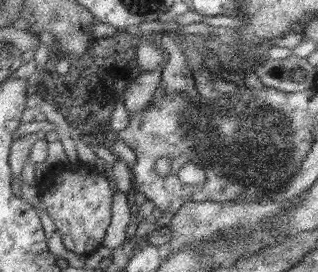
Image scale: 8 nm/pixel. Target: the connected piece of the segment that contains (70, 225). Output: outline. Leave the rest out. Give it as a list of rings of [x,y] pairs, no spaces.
[[[83,166],[81,170],[63,170],[59,176],[49,176],[49,186],[47,180],[43,182],[43,189],[39,191],[41,206],[55,226],[59,235],[57,241],[68,252],[86,256],[101,247],[105,228],[111,220],[111,189],[107,183],[100,171],[91,170],[88,166]]]

